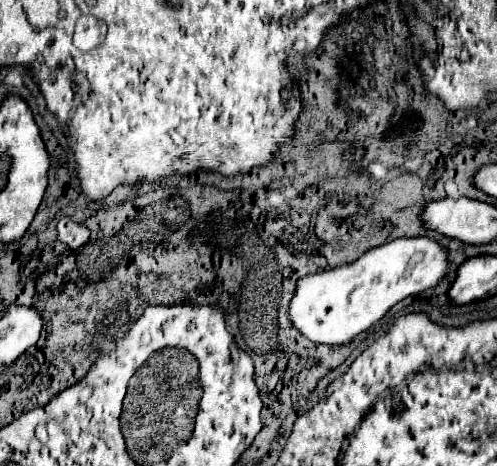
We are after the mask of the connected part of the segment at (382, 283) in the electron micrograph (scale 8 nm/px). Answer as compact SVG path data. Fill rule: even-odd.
M427 237L395 239L367 251L355 263L299 279L289 317L313 343L345 345L379 323L391 307L437 287L445 277L449 277L449 253L443 245Z

